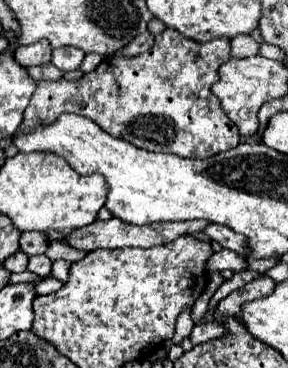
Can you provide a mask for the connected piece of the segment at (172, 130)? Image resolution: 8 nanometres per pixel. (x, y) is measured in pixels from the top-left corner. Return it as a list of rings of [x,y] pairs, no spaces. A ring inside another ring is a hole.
[[[166,28],[164,32],[156,34],[150,52],[130,58],[112,54],[104,58],[96,70],[84,74],[76,82],[64,78],[38,82],[24,112],[24,122],[20,124],[20,128],[32,128],[32,124],[36,122],[52,122],[60,112],[74,112],[94,120],[112,136],[124,138],[138,148],[150,152],[172,152],[182,158],[210,158],[240,144],[236,124],[224,114],[220,102],[210,90],[210,84],[216,82],[216,72],[220,64],[230,60],[230,50],[230,38],[212,38],[208,42],[196,42],[192,38],[182,36],[174,28]]]

